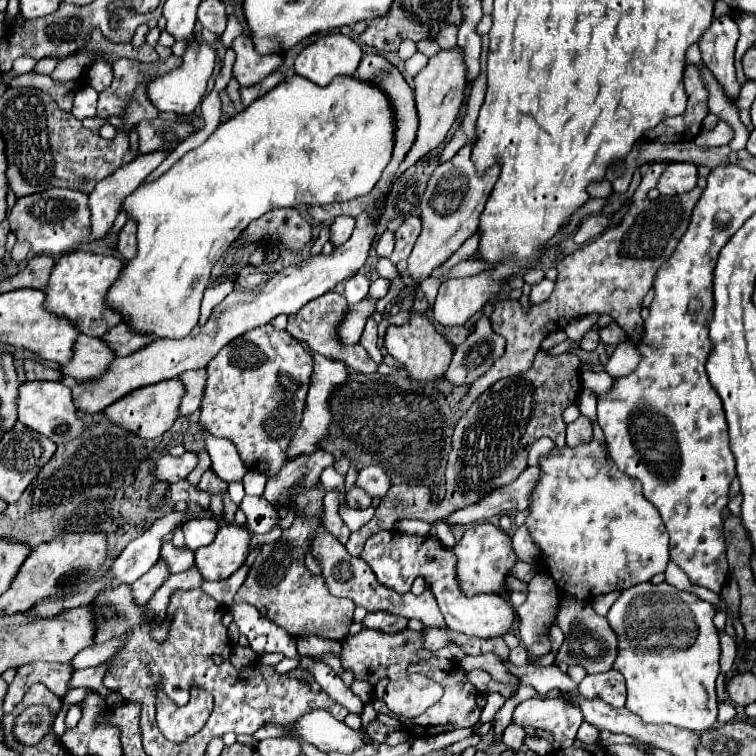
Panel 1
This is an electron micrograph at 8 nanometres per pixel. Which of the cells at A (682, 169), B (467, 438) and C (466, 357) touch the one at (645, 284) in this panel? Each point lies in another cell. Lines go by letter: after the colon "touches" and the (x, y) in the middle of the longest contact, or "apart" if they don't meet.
A: touches (679, 193)
B: touches (504, 378)
C: touches (503, 350)

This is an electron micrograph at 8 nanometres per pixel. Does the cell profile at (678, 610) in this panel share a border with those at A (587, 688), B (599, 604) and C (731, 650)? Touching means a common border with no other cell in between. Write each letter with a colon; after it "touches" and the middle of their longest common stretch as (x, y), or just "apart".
A: touches (624, 682)
B: touches (612, 603)
C: touches (720, 651)

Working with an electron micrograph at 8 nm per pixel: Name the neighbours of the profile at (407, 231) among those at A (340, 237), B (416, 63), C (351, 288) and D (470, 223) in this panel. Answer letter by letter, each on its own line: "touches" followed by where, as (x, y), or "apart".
A: apart
B: apart
C: apart
D: touches (417, 237)

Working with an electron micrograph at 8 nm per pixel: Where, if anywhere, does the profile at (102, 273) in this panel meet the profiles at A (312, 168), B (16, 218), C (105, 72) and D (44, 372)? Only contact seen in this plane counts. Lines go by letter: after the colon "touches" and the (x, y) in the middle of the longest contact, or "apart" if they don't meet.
A: touches (108, 291)
B: touches (67, 252)
C: apart
D: apart

